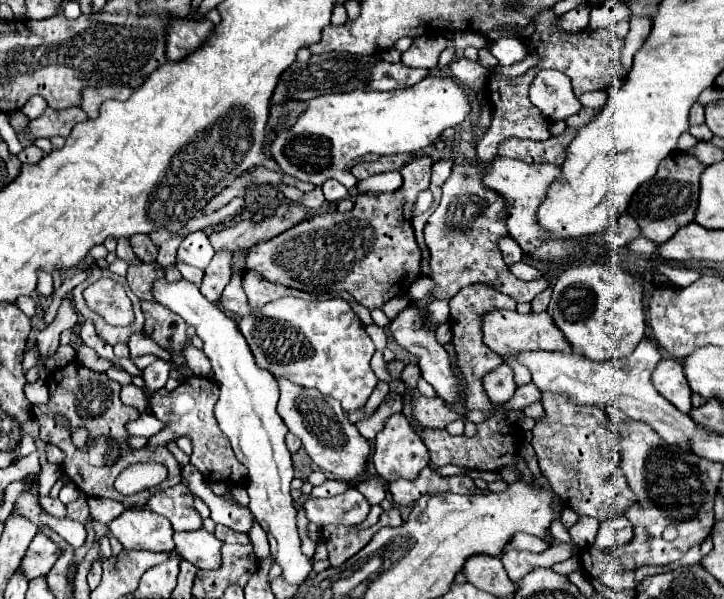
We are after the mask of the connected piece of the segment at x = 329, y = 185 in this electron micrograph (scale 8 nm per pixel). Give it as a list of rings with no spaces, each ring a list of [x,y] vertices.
[[[326,180],[322,190],[324,190],[324,196],[326,196],[328,202],[340,202],[342,198],[348,196],[348,190],[340,182],[336,182],[336,180]]]

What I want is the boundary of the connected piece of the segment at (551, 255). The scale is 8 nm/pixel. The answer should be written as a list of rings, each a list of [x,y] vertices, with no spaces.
[[[496,156],[494,160],[490,160],[482,166],[486,168],[486,172],[482,174],[482,184],[488,186],[490,190],[498,192],[504,198],[508,234],[522,246],[524,254],[538,258],[538,260],[560,260],[560,258],[580,252],[578,240],[552,238],[548,232],[544,232],[536,224],[536,210],[542,204],[542,200],[546,198],[548,184],[560,176],[558,166],[554,166],[554,164],[534,164],[532,166],[532,164],[524,164],[520,160],[512,160],[512,158],[504,158],[504,156]]]

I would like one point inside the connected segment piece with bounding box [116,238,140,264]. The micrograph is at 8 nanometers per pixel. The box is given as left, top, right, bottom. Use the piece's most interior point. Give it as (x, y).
(123, 250)

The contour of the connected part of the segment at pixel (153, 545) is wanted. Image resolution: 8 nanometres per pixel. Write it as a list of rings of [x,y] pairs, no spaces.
[[[146,508],[126,510],[110,522],[110,532],[126,550],[168,552],[174,548],[174,530],[170,522]]]

